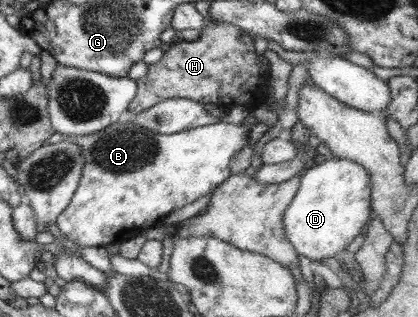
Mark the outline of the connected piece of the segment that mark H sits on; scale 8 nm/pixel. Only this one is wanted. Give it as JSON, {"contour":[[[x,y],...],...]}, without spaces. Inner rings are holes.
{"contour":[[[211,20],[211,25],[204,25],[196,41],[176,39],[158,62],[149,64],[148,75],[136,80],[139,95],[129,110],[145,111],[165,99],[190,99],[219,105],[227,111],[244,103],[251,112],[252,105],[265,101],[270,65],[268,72],[260,68],[250,33],[238,25]]]}

